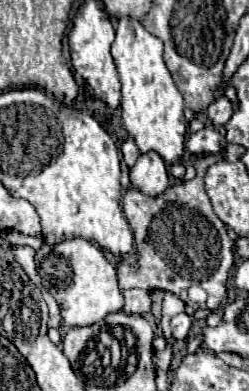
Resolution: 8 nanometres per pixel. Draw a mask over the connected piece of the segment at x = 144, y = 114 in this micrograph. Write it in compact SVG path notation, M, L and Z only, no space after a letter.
M121 17L117 21L111 55L121 79L122 121L137 141L141 153L155 151L167 163L177 163L185 153L187 121L183 117L183 97L171 79L163 61L163 41L151 35L137 19Z

